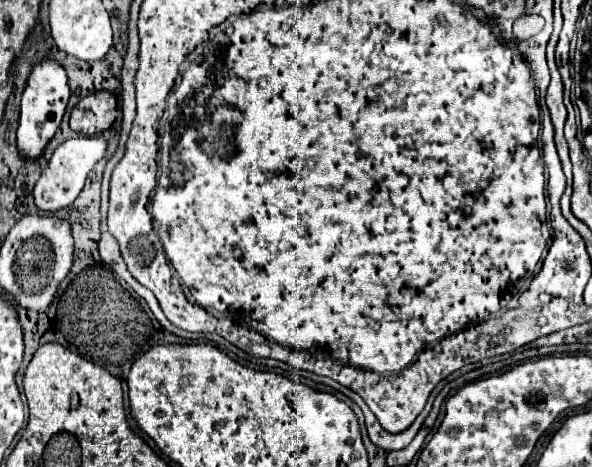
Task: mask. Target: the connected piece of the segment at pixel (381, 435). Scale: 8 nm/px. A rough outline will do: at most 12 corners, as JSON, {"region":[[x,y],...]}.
{"region":[[361,405],[369,439],[385,451],[403,449],[413,441],[421,417],[403,433],[391,435],[375,415]]}

